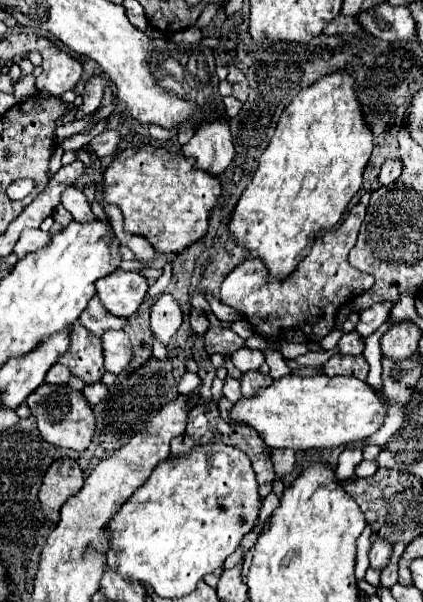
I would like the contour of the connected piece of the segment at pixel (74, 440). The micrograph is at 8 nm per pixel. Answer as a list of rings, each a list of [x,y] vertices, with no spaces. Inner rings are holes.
[[[42,383],[26,399],[26,405],[30,407],[32,415],[38,419],[38,431],[42,439],[46,439],[48,443],[54,443],[56,447],[64,447],[64,449],[76,449],[76,451],[84,451],[90,445],[90,439],[94,435],[94,415],[86,397],[80,391],[74,391],[68,385]]]

